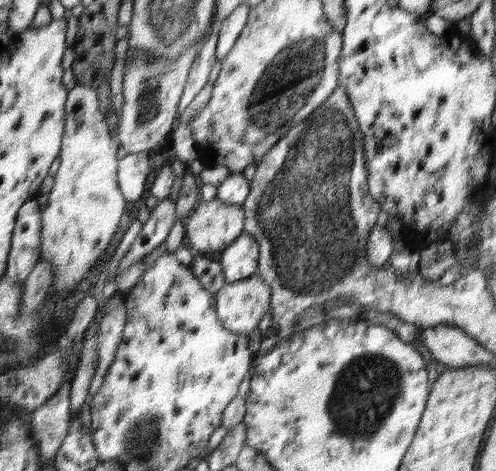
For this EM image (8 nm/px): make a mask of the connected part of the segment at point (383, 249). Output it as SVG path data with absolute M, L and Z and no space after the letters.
M380 209L377 222L371 230L367 245L367 262L373 267L382 267L391 256L395 242L385 228L390 215Z

